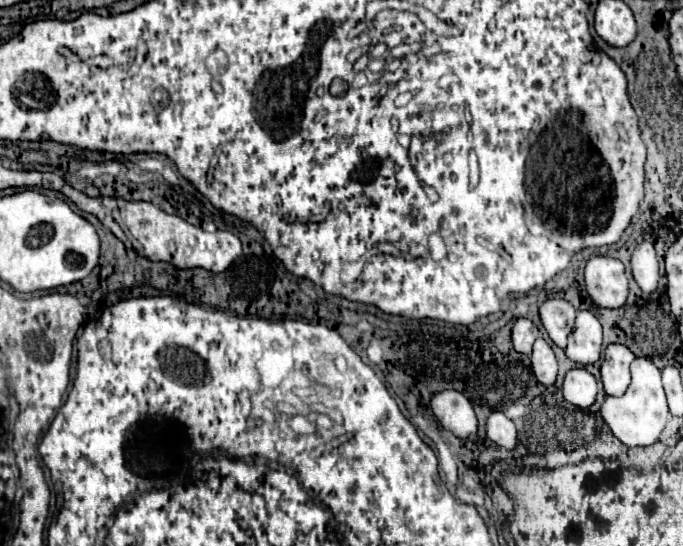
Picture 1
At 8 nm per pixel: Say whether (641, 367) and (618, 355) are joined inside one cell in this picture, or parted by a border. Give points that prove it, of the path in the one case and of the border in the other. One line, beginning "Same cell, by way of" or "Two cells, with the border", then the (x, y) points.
Two cells, with the border (607, 396), (618, 397), (623, 396), (626, 393), (626, 390), (628, 389), (628, 386), (631, 382), (630, 366), (632, 365), (632, 362), (637, 358)

